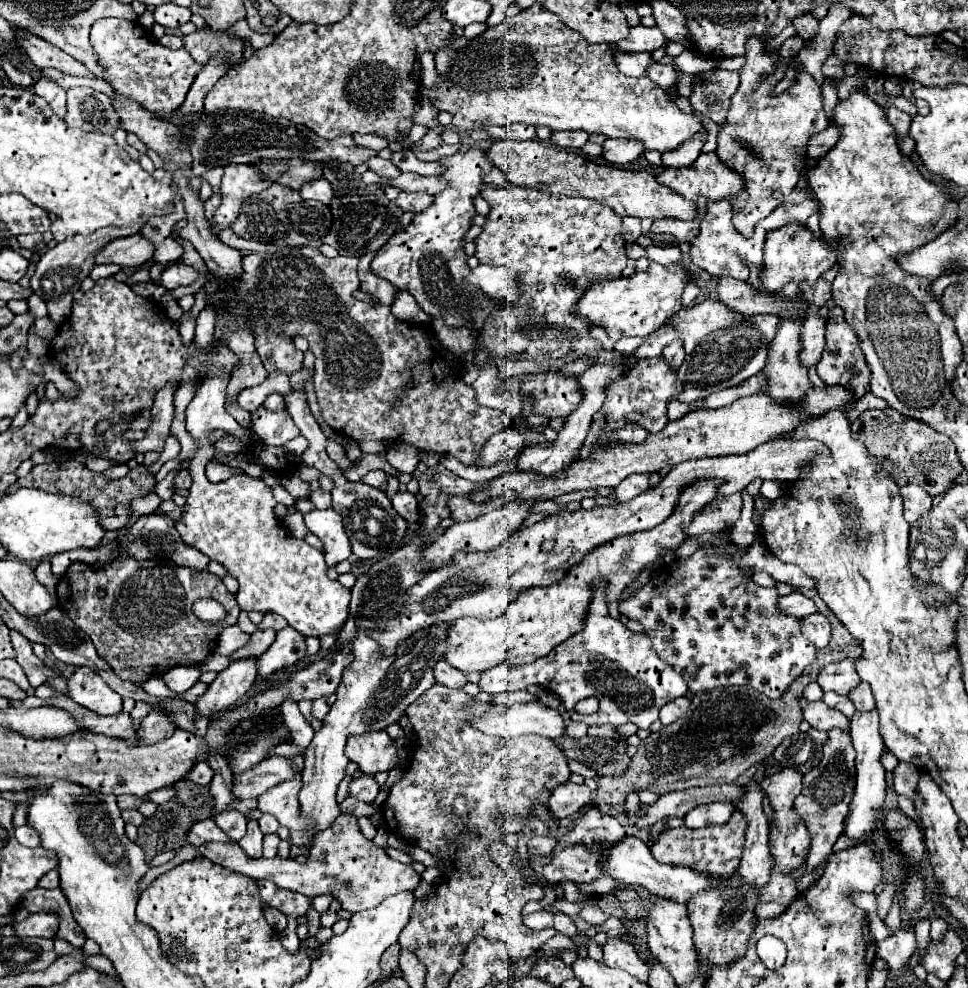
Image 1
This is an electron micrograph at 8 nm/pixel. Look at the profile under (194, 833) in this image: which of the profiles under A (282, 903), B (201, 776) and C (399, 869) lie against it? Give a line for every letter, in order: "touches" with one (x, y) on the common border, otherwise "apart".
A: apart
B: apart
C: touches (214, 841)

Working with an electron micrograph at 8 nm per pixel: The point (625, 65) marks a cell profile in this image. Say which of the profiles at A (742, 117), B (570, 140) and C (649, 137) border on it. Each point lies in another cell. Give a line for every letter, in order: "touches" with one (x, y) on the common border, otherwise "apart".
A: apart
B: apart
C: touches (619, 69)

